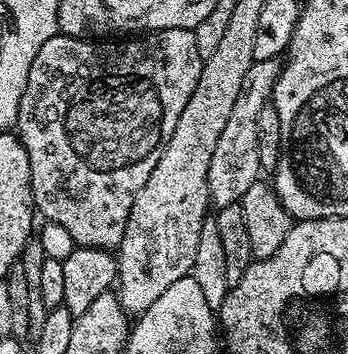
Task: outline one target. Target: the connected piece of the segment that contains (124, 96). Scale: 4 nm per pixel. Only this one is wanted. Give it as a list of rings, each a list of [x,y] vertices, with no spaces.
[[[161,29],[138,37],[127,37],[122,41],[92,41],[75,39],[71,35],[57,34],[41,49],[37,49],[37,57],[33,57],[33,65],[29,65],[29,81],[26,82],[24,96],[21,97],[17,134],[25,145],[25,153],[29,153],[29,173],[31,174],[31,192],[35,198],[35,210],[48,223],[62,225],[73,237],[76,245],[81,247],[118,248],[125,237],[125,225],[129,221],[129,209],[133,209],[133,197],[137,197],[137,189],[145,185],[149,173],[157,169],[157,161],[161,161],[161,153],[173,137],[173,128],[177,126],[177,117],[181,117],[181,109],[189,105],[189,97],[193,97],[193,89],[197,89],[197,81],[201,77],[204,56],[197,53],[197,41],[194,30]]]

